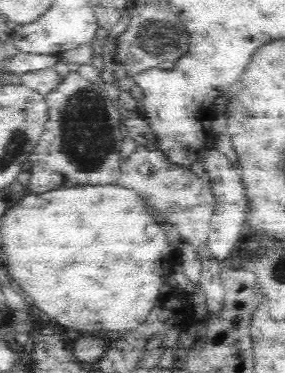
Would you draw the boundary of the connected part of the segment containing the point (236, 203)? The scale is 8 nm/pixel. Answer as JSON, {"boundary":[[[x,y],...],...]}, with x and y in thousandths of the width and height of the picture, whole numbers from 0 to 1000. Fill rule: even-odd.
{"boundary":[[[744,394],[705,432],[716,456],[730,464],[726,483],[740,493],[758,547],[747,563],[747,576],[737,587],[737,617],[730,625],[730,665],[747,694],[782,700],[811,684],[818,665],[853,651],[867,560],[867,534],[860,534],[860,507],[846,496],[846,464],[832,448],[811,448],[804,426],[779,410],[768,410],[761,397]]]}

